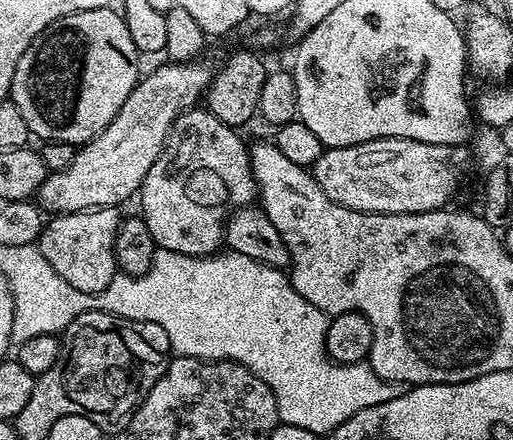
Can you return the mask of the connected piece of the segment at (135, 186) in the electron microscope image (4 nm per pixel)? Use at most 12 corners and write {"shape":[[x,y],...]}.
{"shape":[[202,60],[145,75],[37,205],[118,208],[142,189],[176,119],[210,89]]}

